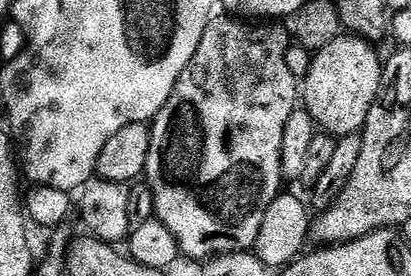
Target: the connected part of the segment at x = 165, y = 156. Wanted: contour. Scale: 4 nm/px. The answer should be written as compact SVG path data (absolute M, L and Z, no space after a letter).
M215 16L204 28L204 36L200 36L200 48L196 48L196 56L188 60L188 68L176 80L176 88L172 88L172 96L160 108L160 112L152 120L150 126L150 143L148 144L148 160L146 161L145 185L150 187L154 197L154 212L159 222L163 222L176 236L178 249L187 258L209 260L219 254L236 254L246 252L253 247L256 236L260 232L260 224L264 221L264 212L268 212L268 204L283 189L284 179L281 172L281 146L284 144L284 128L288 118L300 102L299 79L288 72L286 50L292 45L292 39L285 29L278 24L251 24L234 16Z

